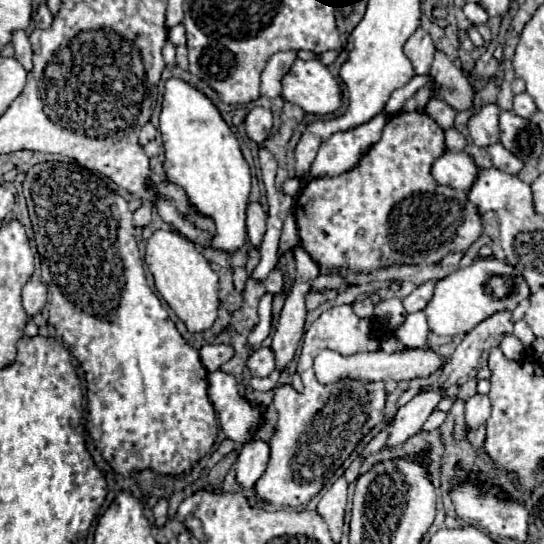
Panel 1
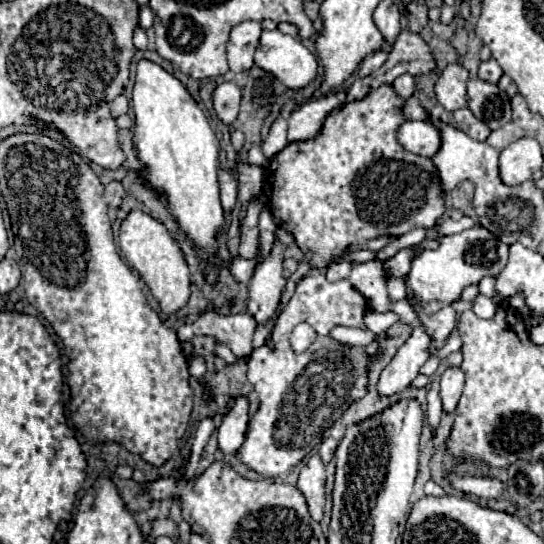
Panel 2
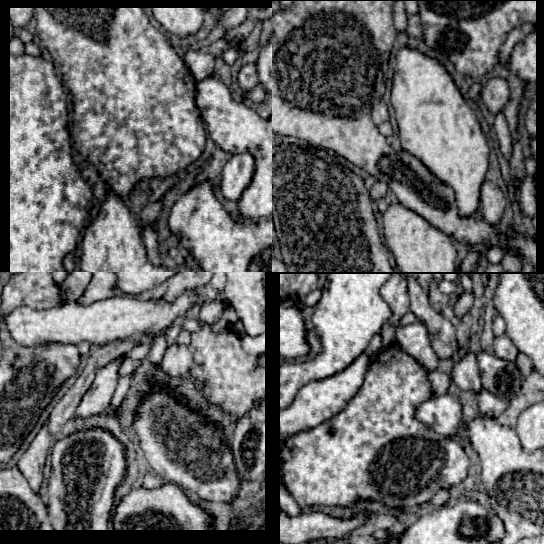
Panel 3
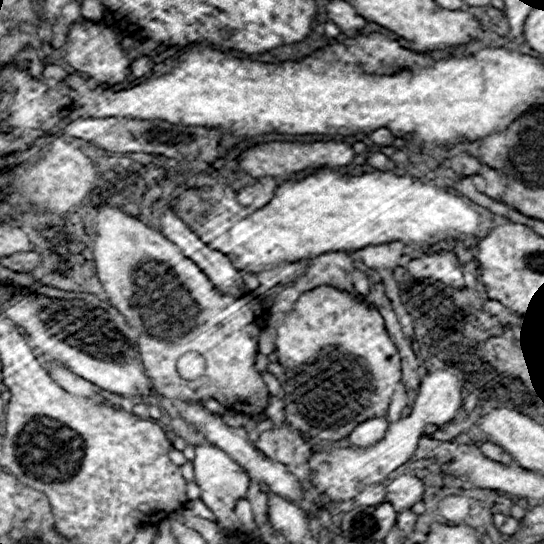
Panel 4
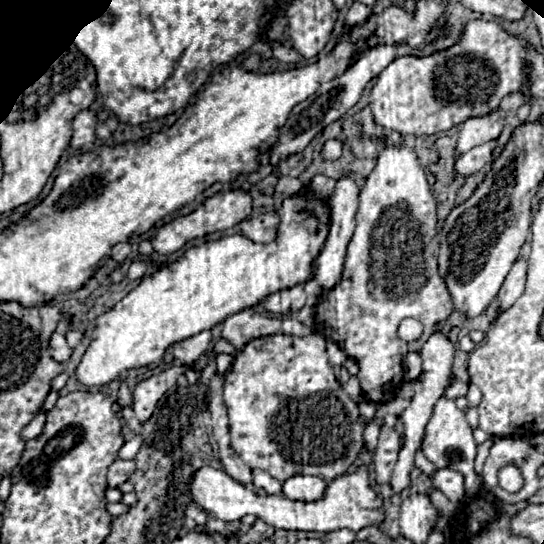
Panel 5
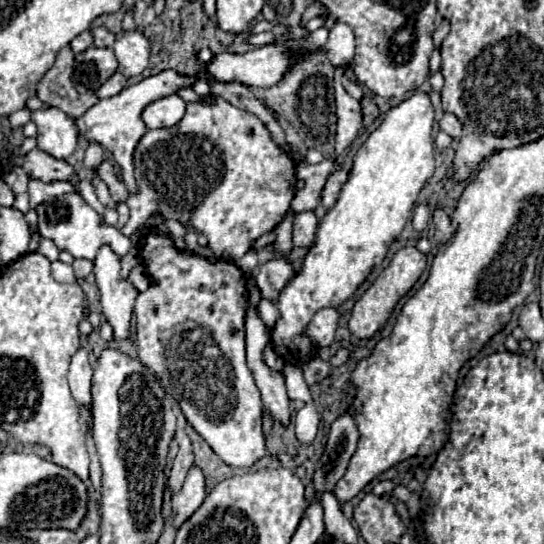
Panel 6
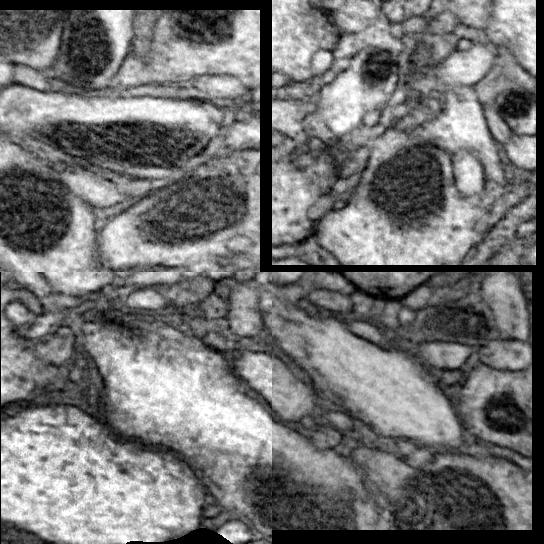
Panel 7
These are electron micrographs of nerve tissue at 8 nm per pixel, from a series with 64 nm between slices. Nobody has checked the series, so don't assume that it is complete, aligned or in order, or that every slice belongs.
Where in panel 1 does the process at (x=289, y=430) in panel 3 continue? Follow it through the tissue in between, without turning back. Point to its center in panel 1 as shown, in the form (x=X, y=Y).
(x=341, y=151)

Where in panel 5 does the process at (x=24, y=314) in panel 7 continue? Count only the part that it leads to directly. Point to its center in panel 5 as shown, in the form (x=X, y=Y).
(x=357, y=12)

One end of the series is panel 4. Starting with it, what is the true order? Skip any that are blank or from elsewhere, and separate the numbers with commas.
4, 5, 6, 7, 2, 1, 3

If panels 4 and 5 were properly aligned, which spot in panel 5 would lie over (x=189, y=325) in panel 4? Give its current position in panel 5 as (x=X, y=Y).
(x=387, y=296)

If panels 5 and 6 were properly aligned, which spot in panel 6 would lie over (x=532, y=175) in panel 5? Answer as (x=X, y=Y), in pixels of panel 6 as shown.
(x=116, y=496)

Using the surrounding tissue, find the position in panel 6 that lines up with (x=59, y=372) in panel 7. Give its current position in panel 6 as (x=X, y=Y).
(x=389, y=510)

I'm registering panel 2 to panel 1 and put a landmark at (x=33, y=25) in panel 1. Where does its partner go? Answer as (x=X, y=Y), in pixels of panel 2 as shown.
(x=1, y=4)

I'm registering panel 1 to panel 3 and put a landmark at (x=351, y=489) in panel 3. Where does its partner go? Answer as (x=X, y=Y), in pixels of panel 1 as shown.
(x=370, y=245)

